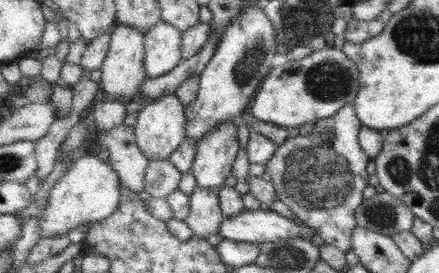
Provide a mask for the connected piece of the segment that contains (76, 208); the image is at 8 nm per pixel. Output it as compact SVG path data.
M94 152L76 156L72 167L50 190L49 203L44 207L42 238L66 237L79 226L101 222L114 216L122 204L122 178L111 161L105 162Z

